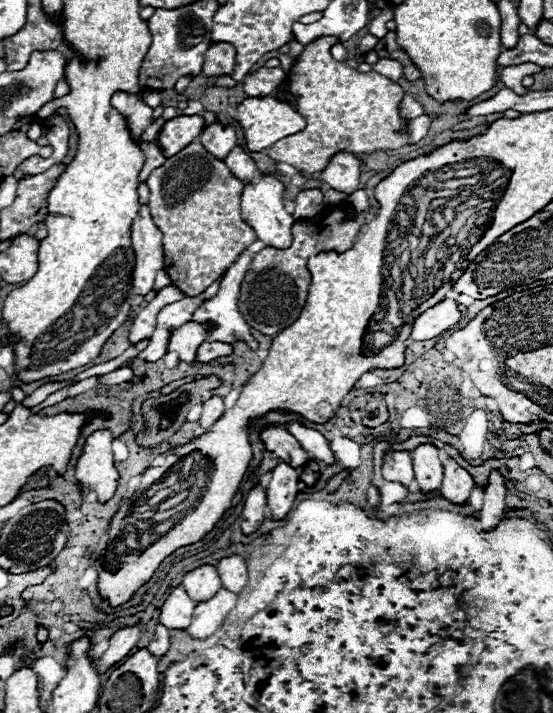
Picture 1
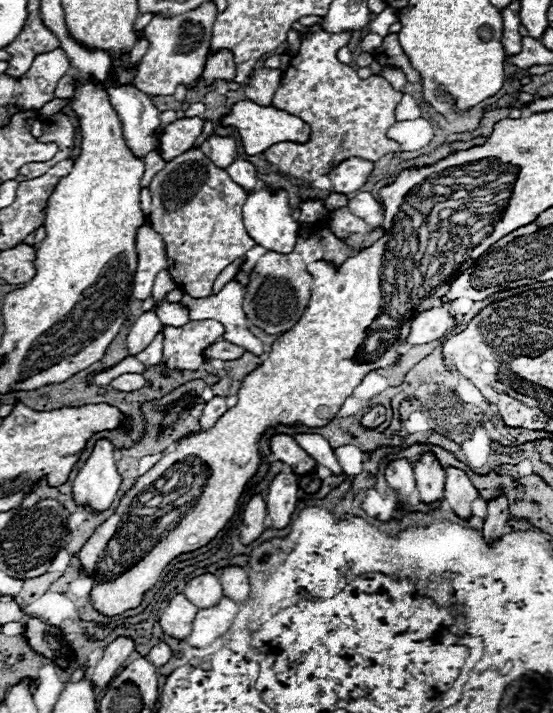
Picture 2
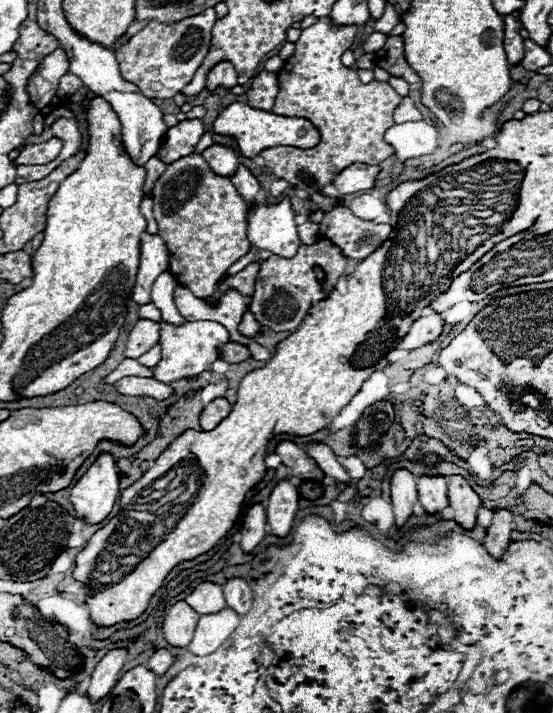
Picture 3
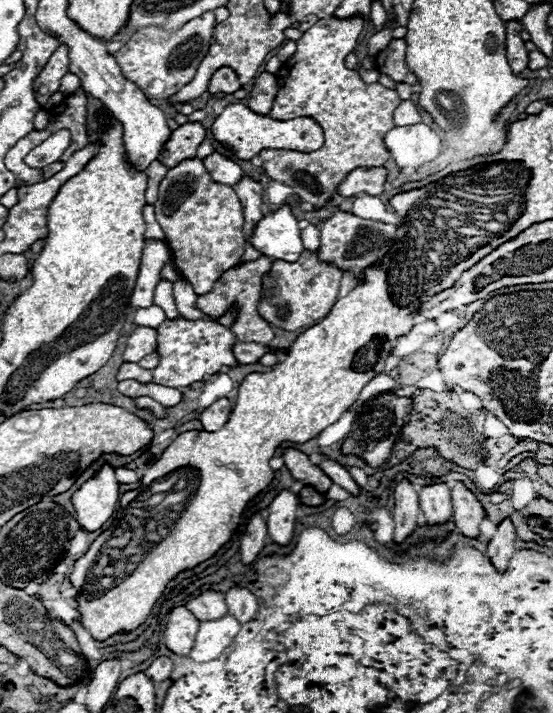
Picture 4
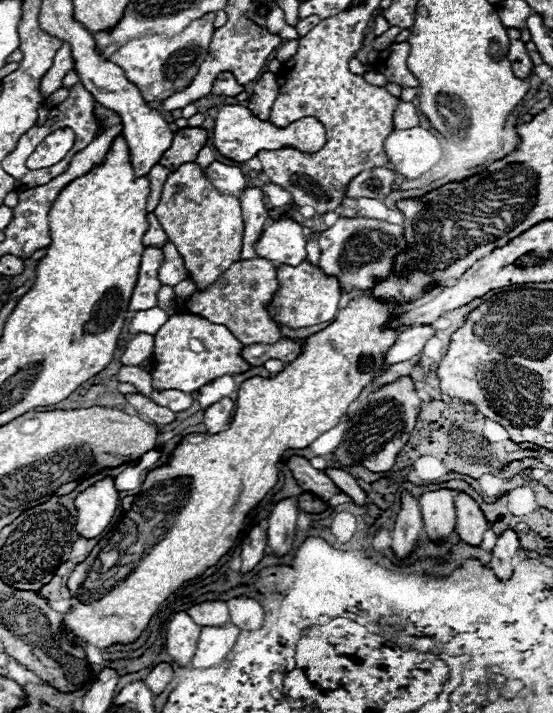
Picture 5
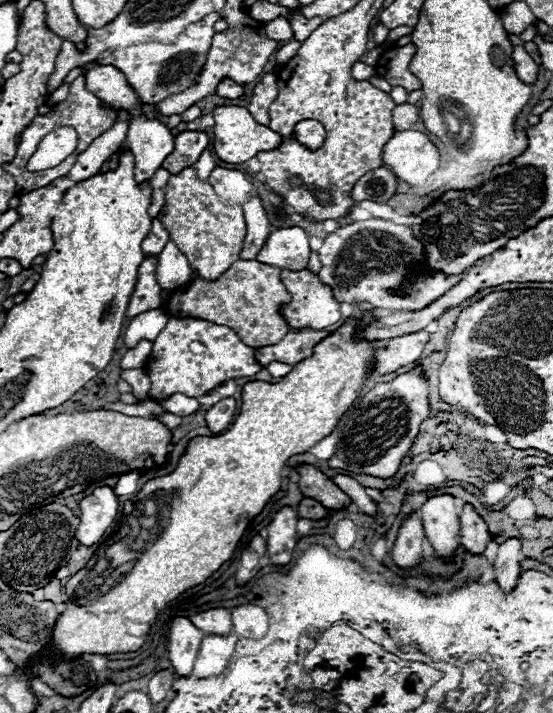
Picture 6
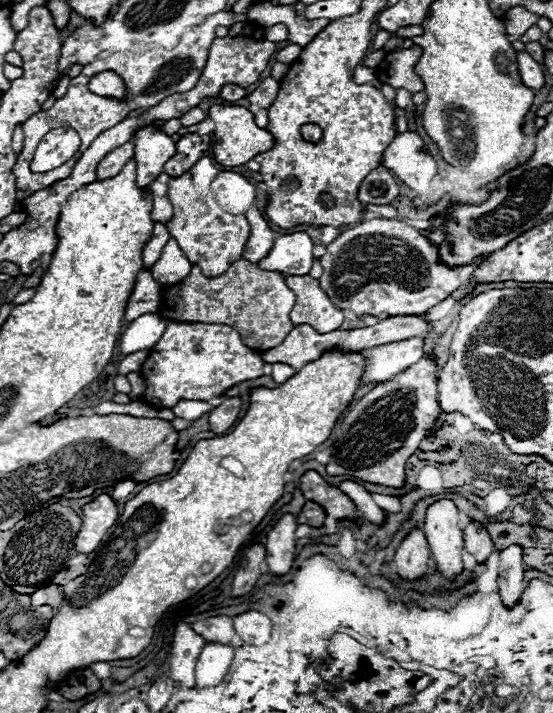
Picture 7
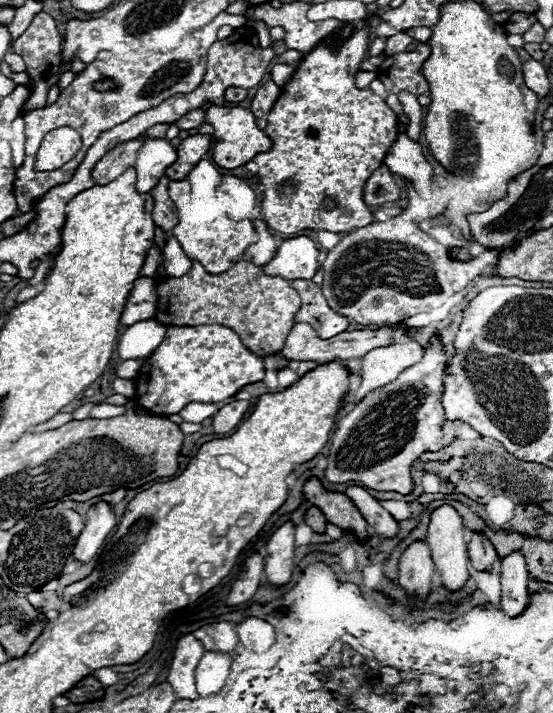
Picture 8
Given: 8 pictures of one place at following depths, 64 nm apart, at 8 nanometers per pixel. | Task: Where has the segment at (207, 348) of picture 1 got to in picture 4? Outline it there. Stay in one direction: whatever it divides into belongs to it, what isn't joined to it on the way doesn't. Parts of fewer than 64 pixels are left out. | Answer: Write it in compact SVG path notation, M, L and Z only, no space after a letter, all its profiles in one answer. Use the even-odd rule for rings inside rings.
M236 342L232 346L232 354L236 356L238 364L250 364L250 362L258 362L258 358L268 352L266 346L256 344L256 342Z

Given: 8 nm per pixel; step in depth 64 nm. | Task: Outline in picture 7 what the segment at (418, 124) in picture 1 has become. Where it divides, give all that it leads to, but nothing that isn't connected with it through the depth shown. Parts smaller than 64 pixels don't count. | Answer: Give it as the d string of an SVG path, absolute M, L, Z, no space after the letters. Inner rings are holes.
M416 132L398 134L384 150L382 164L418 194L428 192L428 184L438 170L436 160L424 148L424 140Z

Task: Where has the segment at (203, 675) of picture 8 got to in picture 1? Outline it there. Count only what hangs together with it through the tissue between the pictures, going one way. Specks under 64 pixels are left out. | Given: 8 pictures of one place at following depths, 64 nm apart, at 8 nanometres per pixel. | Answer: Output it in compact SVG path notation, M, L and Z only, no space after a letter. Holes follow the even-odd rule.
M220 588L208 602L196 602L188 632L196 638L206 638L222 624L224 616L234 608L234 604L236 594L228 592L226 588Z

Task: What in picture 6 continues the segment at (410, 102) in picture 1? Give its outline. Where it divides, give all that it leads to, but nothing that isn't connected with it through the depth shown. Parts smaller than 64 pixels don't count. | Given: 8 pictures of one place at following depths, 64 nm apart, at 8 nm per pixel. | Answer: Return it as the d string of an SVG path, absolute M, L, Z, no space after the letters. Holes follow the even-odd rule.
M398 104L394 108L396 130L410 130L418 122L418 108L414 104Z

